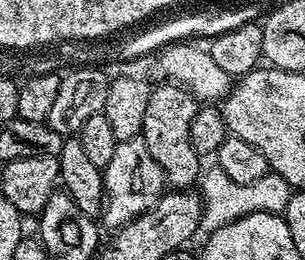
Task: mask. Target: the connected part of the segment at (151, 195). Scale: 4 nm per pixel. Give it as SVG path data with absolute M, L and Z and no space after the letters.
M142 138L119 141L114 150L114 158L110 158L110 162L102 171L106 197L102 224L108 230L118 229L141 216L146 210L150 210L166 191L166 181L162 170L158 166L158 162L154 162L154 158Z

